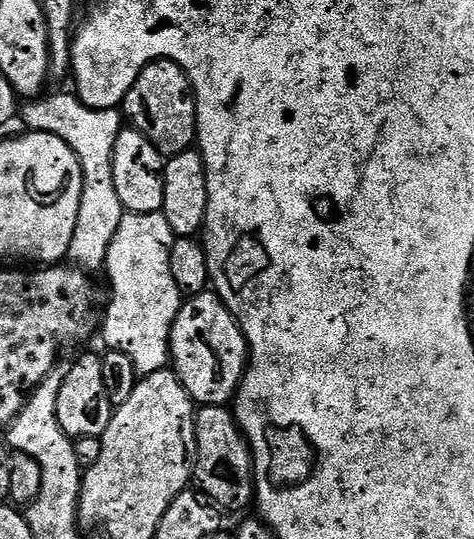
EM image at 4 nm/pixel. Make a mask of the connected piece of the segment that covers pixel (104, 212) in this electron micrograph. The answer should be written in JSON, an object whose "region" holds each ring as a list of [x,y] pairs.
{"region":[[[48,93],[43,97],[27,100],[19,108],[18,114],[26,121],[28,131],[41,131],[62,137],[62,141],[70,145],[81,163],[84,192],[78,205],[78,225],[70,241],[68,259],[73,264],[96,273],[99,267],[101,270],[107,264],[110,241],[114,241],[114,233],[118,233],[118,225],[122,225],[122,217],[126,214],[122,201],[118,201],[118,189],[114,189],[114,145],[122,130],[121,112],[116,109],[90,109],[75,93]]]}

